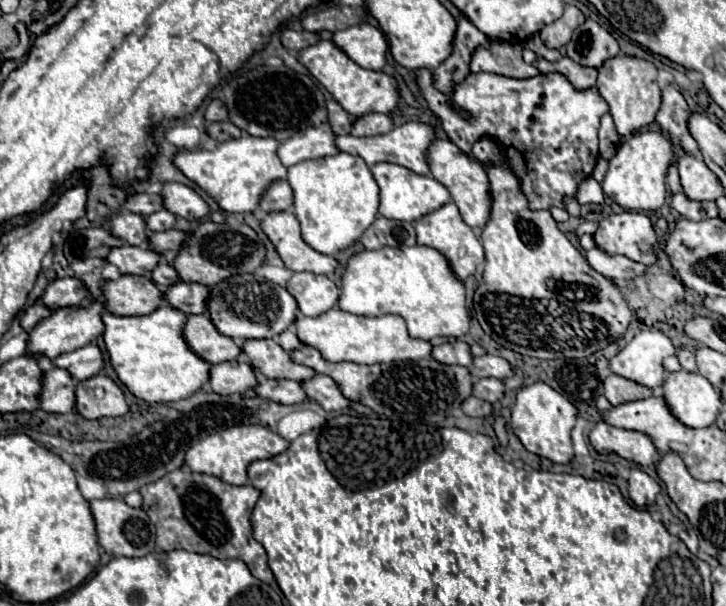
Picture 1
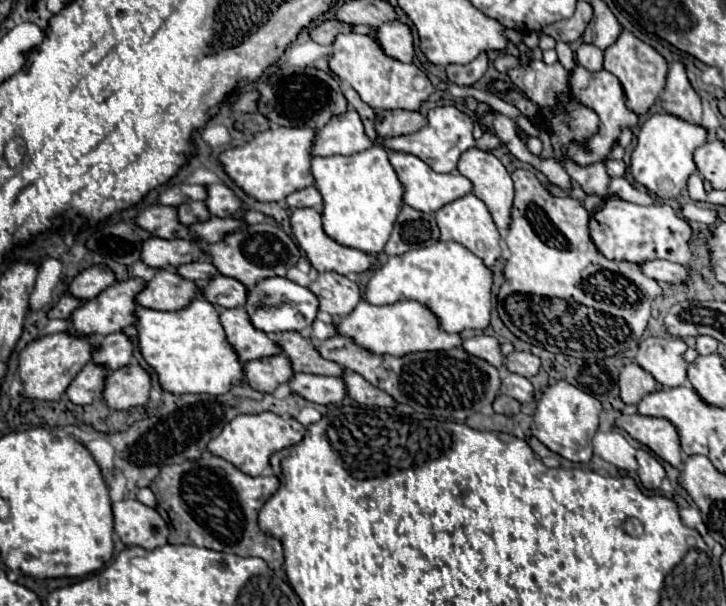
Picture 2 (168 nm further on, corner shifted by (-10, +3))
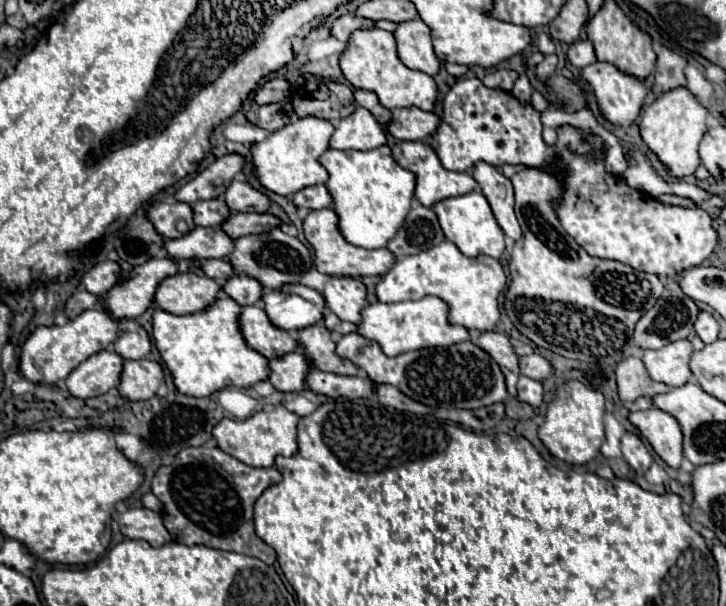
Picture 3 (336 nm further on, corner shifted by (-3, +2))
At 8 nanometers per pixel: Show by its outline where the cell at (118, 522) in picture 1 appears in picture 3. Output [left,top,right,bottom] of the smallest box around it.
[119,508,171,546]

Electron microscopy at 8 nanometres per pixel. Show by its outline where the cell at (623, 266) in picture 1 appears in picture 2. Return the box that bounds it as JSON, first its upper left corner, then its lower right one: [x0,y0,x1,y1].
[640,259,686,283]

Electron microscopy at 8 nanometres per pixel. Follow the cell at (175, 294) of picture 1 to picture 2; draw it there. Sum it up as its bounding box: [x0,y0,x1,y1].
[200,275,246,309]

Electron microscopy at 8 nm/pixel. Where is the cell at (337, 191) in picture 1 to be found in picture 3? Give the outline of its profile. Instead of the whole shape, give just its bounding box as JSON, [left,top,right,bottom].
[321,146,415,248]

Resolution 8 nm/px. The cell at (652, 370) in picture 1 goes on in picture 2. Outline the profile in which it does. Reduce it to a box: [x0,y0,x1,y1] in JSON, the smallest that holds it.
[634,337,686,387]

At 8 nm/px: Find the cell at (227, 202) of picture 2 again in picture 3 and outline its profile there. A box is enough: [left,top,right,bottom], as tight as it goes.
[225,180,271,212]

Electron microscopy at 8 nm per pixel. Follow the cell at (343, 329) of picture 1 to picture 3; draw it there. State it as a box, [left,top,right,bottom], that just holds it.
[359,296,469,356]

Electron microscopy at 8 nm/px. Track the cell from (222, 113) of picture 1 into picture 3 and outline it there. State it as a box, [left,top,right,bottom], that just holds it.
[255,80,291,106]

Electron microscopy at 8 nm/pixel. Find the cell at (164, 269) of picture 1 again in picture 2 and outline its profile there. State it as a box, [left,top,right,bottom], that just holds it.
[176,261,218,283]

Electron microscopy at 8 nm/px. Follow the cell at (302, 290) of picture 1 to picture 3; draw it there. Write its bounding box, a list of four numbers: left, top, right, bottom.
[323,276,367,324]

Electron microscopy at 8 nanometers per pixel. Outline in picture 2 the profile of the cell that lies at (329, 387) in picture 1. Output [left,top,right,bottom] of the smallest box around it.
[344,371,394,407]

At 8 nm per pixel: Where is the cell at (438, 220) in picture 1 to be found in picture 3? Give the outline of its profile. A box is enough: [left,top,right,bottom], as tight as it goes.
[433,190,505,258]

